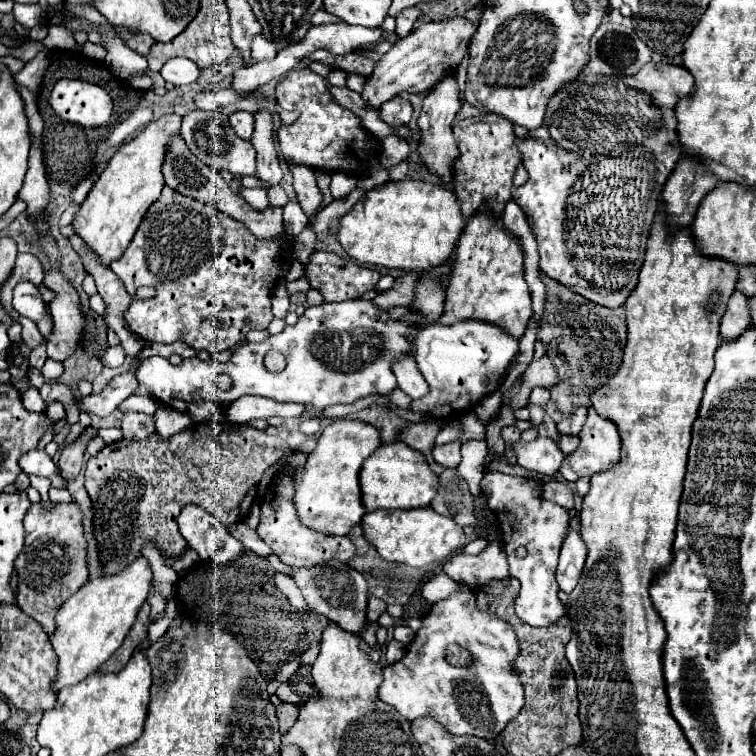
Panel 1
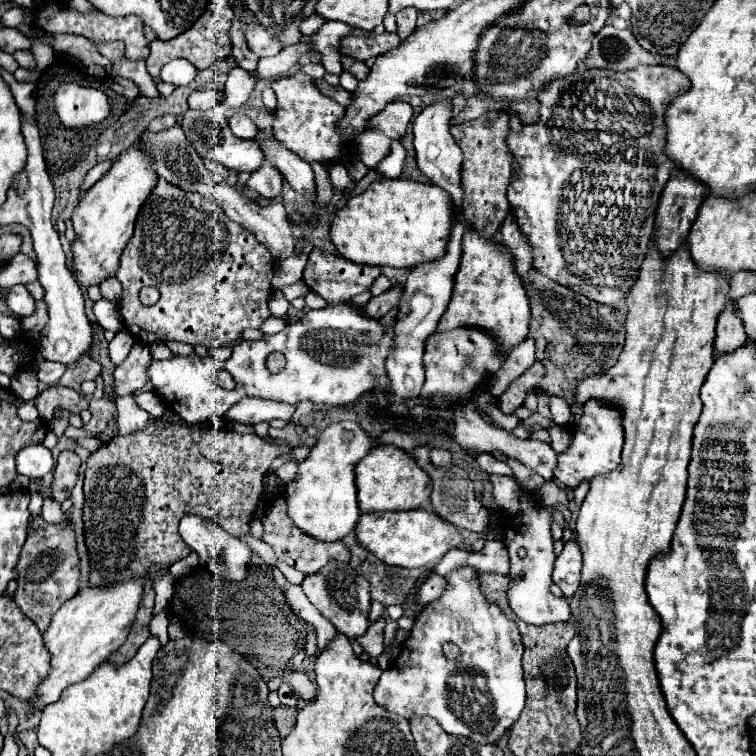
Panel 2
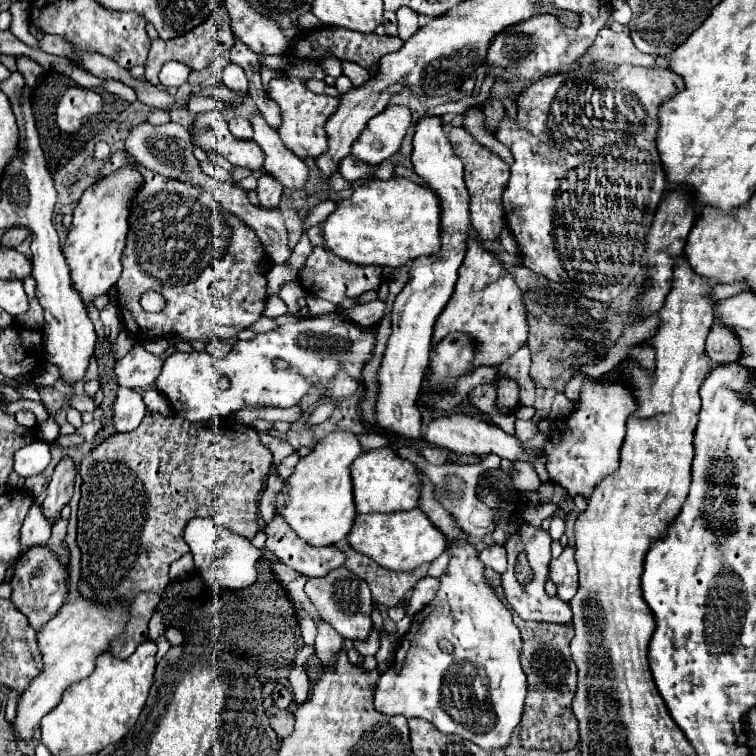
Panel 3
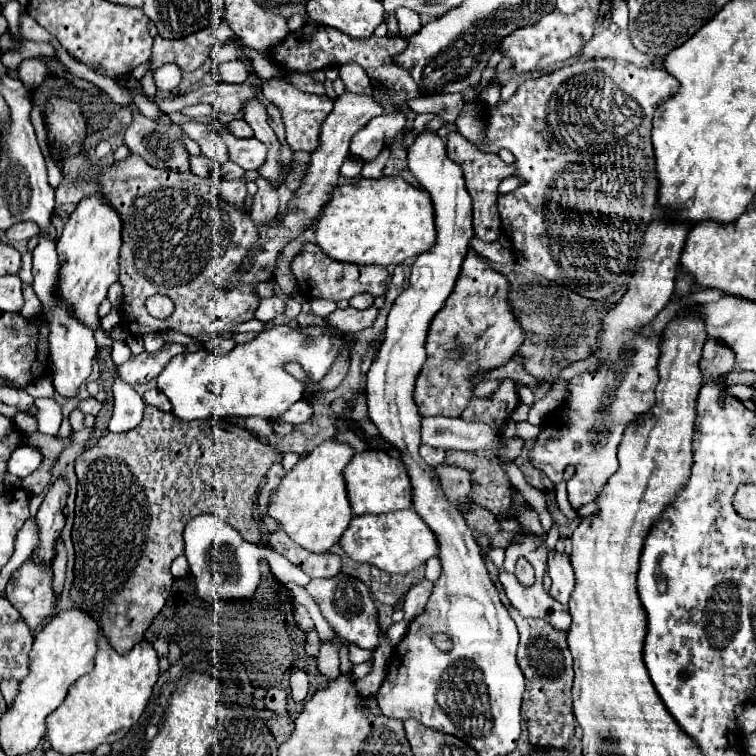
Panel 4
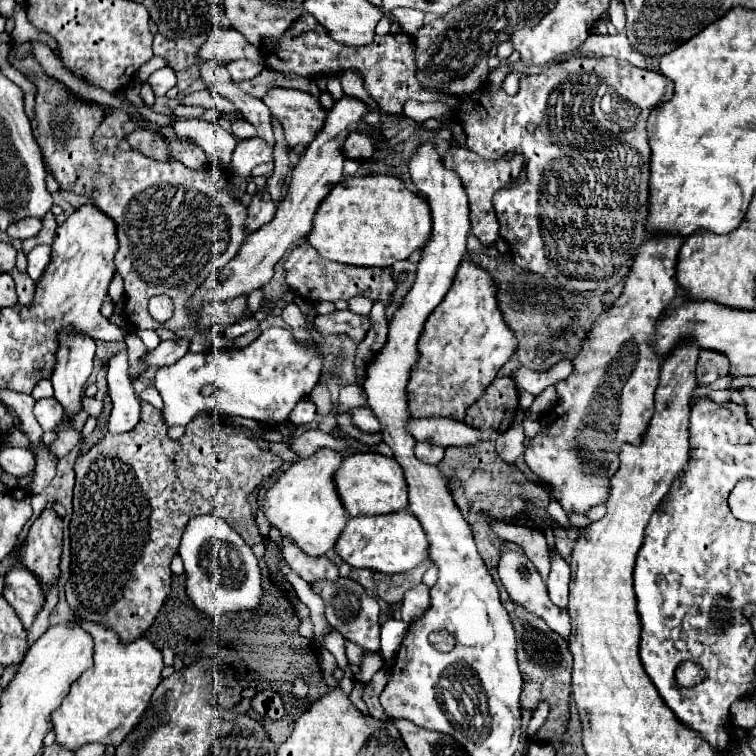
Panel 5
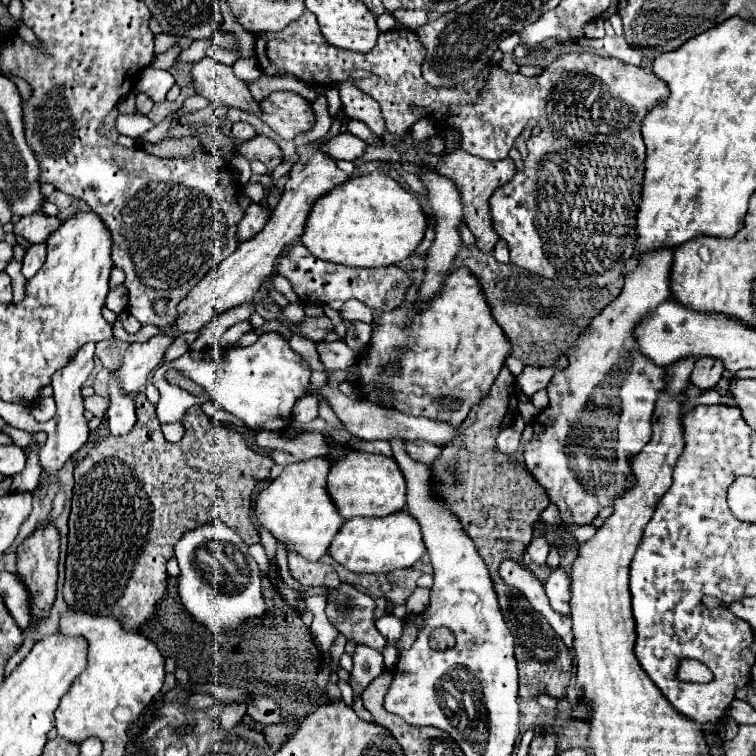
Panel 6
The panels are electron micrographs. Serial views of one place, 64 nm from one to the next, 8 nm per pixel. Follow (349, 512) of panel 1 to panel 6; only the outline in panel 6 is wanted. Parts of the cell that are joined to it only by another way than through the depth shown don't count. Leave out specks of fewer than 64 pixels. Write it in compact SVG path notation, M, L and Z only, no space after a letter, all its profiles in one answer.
M324 456L294 462L284 468L284 472L266 486L256 498L256 518L268 528L276 540L284 542L288 548L296 548L300 556L314 562L328 552L332 536L342 528L344 518L340 516L334 500L328 496L326 478L332 462Z

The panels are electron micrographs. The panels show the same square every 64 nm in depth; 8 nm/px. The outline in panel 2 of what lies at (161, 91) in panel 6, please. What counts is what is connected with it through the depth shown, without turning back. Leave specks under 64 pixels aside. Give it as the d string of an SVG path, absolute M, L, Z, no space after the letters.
M176 58L176 60L170 60L168 64L164 64L160 78L174 86L188 86L196 78L196 74L198 74L198 70L192 64L188 64L188 60Z

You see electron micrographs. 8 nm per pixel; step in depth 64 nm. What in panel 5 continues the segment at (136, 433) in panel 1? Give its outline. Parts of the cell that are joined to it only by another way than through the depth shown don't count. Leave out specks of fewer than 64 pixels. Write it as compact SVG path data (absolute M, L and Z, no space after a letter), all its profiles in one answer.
M116 352L108 362L108 390L112 396L112 414L108 430L122 434L132 430L140 420L140 398L128 378L128 352Z

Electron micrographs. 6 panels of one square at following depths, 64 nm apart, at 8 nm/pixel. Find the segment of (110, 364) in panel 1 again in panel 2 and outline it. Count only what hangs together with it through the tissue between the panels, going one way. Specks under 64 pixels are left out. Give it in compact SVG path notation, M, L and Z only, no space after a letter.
M124 334L124 336L116 336L112 342L110 342L110 360L114 366L118 366L120 362L126 360L130 348L134 344L134 336L132 334Z

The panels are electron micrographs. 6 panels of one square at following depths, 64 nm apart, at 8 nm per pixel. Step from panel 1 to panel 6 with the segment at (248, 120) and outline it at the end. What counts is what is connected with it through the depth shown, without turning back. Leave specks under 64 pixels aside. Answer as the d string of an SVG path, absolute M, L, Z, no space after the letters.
M236 122L232 126L232 136L238 140L238 142L244 142L244 140L250 140L256 136L256 130L248 124L248 122Z

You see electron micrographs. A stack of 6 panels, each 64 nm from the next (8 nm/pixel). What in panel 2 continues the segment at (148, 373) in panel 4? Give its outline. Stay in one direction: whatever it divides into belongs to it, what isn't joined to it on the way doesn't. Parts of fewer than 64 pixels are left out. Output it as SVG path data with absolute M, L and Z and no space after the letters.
M136 344L128 358L114 370L114 388L110 394L110 400L118 400L120 396L136 394L142 390L148 382L146 368L152 362L150 348L146 344Z

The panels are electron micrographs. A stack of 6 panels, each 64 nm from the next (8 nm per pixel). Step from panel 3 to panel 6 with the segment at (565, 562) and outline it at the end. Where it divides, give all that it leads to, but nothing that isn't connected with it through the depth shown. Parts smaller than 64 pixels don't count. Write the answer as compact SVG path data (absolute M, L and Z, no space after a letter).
M558 566L558 568L552 570L550 578L544 584L552 608L556 612L562 612L562 614L568 614L568 602L570 602L570 582L568 580L570 578L564 572L564 568Z

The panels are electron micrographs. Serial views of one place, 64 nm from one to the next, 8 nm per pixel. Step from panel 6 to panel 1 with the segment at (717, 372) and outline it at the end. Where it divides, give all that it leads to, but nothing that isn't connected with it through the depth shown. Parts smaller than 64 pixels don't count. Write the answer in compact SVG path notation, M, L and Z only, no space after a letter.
M736 290L732 294L732 300L728 302L726 314L720 322L720 334L724 340L732 340L740 336L746 328L750 326L750 316L748 316L748 296Z

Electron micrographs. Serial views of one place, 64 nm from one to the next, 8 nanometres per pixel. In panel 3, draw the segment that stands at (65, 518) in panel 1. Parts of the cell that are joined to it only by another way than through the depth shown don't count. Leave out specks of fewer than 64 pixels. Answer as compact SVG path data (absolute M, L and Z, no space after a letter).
M30 546L22 558L16 562L14 576L10 580L12 584L12 602L14 606L28 618L30 626L34 630L40 630L66 602L68 592L70 592L70 568L60 562L58 554L48 546Z

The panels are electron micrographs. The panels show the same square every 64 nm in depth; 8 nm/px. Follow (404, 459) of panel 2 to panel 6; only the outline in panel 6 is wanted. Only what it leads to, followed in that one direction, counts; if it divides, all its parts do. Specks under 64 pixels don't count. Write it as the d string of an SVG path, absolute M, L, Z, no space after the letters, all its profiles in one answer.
M350 452L340 458L330 468L328 492L346 520L354 516L388 516L404 510L406 504L406 482L396 460L368 452Z

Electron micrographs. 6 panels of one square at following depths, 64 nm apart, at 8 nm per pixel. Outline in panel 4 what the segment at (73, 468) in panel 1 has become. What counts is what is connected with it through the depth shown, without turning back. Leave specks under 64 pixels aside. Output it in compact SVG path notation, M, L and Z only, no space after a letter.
M58 478L54 480L54 484L50 486L38 514L38 528L40 528L40 546L32 552L36 562L52 562L54 556L54 540L58 538L58 534L64 528L64 514L62 508L66 506L68 500L68 482L66 478Z

